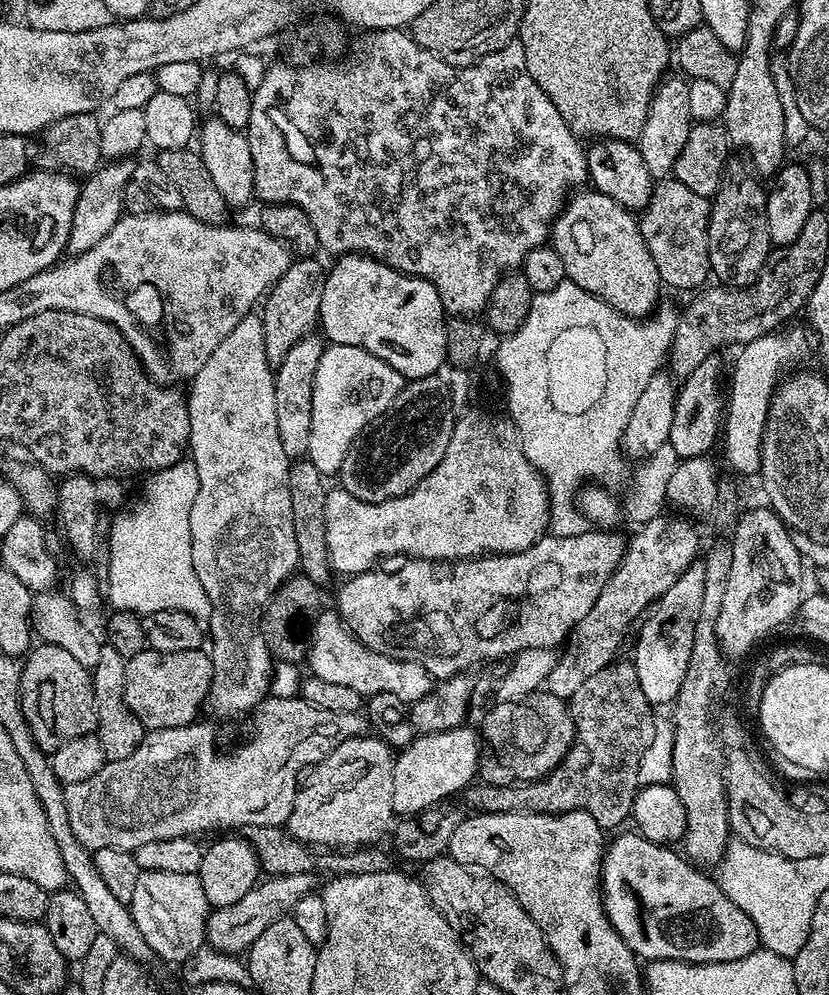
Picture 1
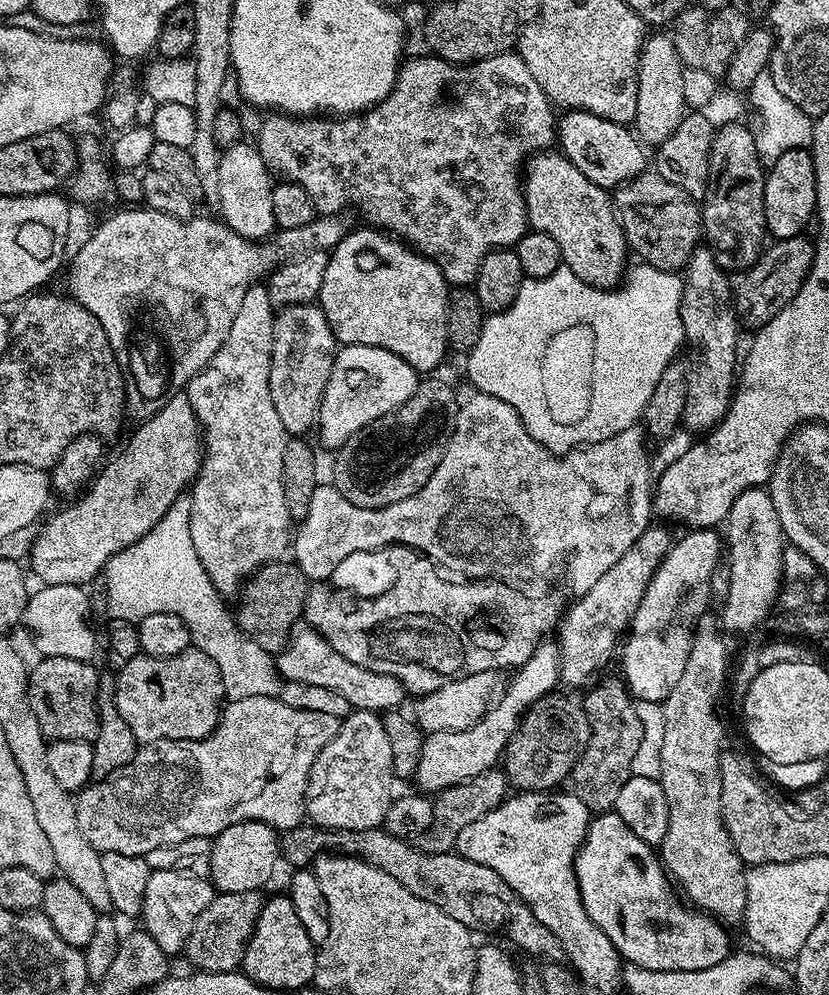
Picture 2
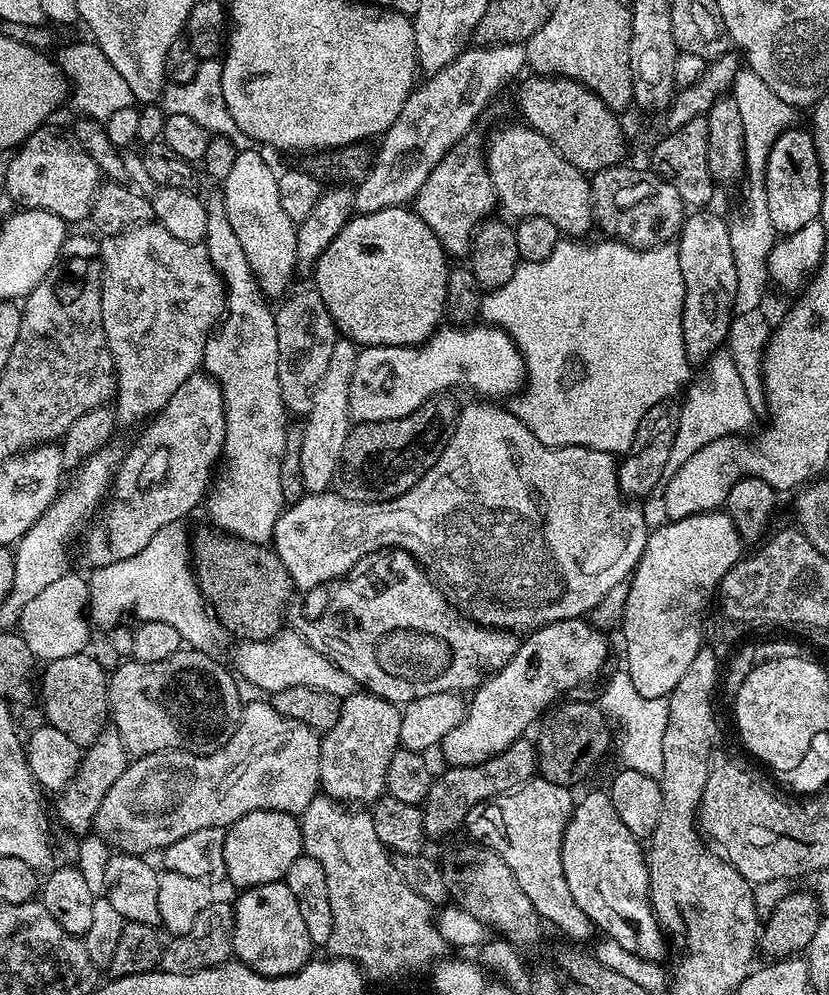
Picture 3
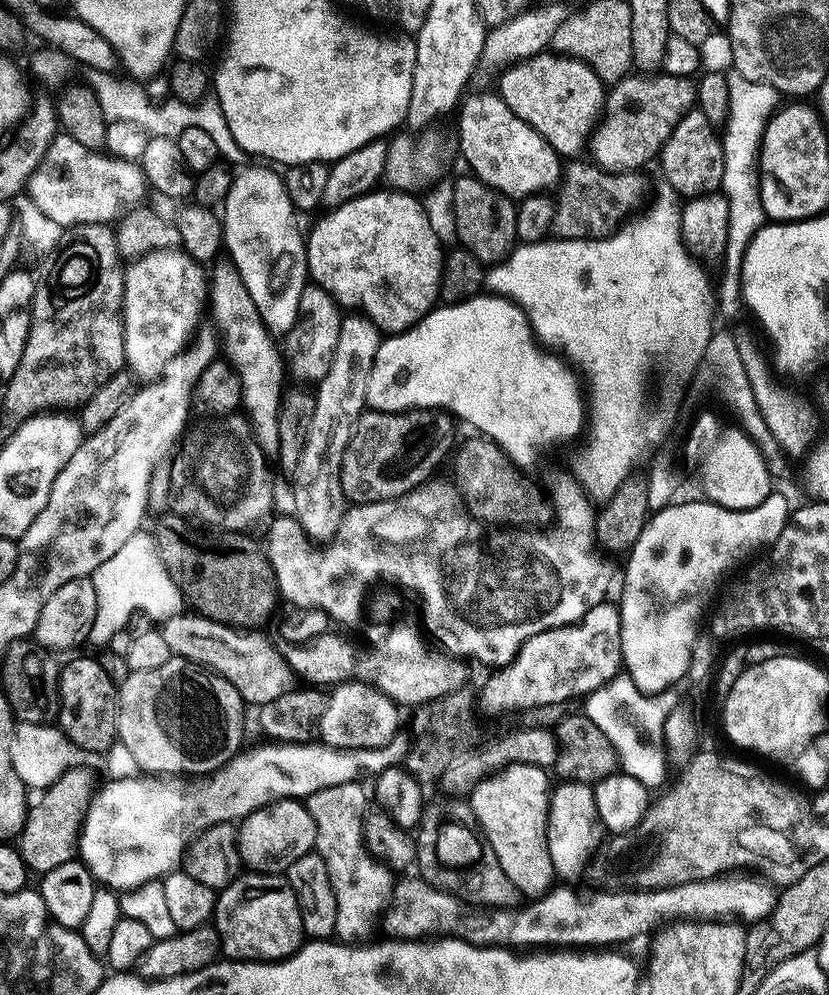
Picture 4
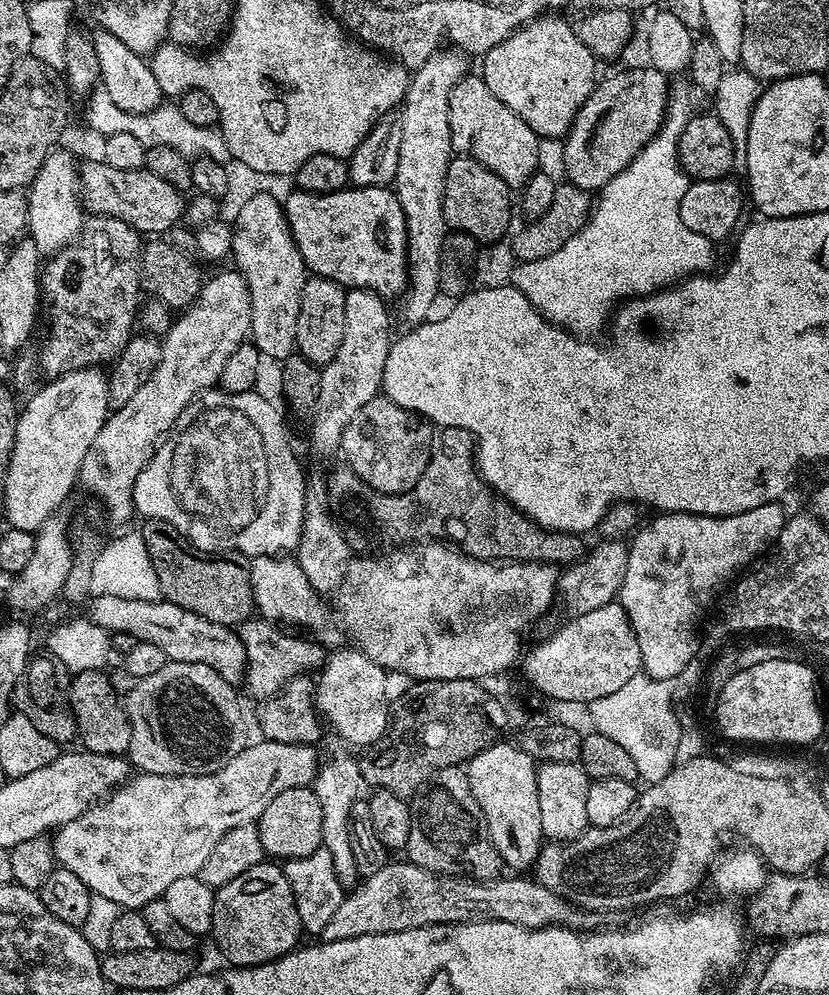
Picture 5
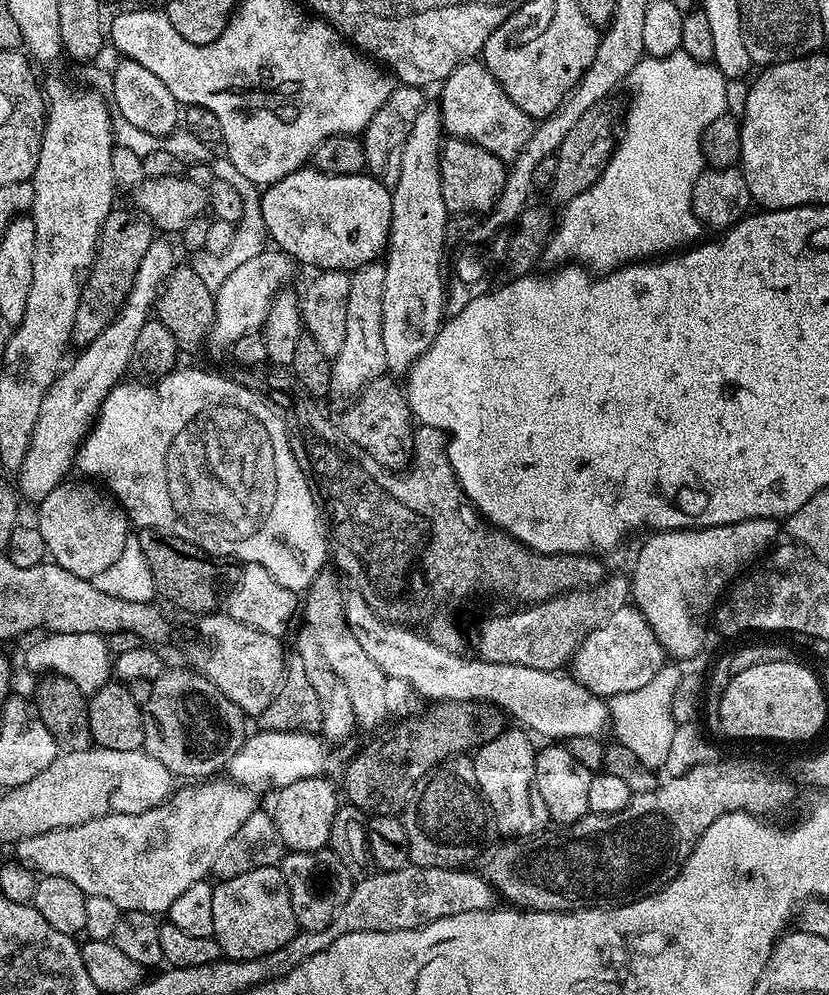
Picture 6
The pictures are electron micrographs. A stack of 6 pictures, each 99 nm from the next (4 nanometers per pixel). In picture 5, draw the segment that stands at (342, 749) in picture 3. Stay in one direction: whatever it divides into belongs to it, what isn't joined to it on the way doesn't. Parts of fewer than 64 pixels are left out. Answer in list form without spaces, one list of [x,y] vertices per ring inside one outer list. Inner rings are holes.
[[[355,647],[340,648],[329,655],[319,673],[320,685],[315,685],[316,707],[323,719],[348,744],[376,744],[389,731],[389,673],[364,652]]]

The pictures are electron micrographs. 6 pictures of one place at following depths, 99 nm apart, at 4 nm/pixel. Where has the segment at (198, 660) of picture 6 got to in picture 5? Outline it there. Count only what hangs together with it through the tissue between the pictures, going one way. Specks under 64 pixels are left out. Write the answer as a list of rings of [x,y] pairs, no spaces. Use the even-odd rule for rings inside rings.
[[[253,616],[239,625],[237,632],[247,652],[248,667],[245,673],[245,683],[252,695],[260,700],[275,696],[286,688],[293,680],[305,675],[304,672],[317,671],[326,659],[326,651],[318,644],[311,644],[286,634],[278,634],[274,638],[264,638],[266,622],[263,617]]]

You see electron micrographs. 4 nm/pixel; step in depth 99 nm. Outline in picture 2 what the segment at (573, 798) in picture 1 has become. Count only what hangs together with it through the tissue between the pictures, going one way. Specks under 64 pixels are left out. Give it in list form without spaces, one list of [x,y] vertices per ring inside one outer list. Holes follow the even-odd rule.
[[[616,680],[604,681],[582,700],[592,736],[569,776],[568,786],[592,812],[609,811],[615,807],[619,791],[632,775],[634,756],[642,742],[644,727],[638,718],[635,699],[627,685]]]

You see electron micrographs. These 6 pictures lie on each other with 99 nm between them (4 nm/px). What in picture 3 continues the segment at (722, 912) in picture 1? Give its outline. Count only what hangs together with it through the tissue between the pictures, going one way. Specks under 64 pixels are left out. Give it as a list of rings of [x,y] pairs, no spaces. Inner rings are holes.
[[[607,791],[588,792],[575,801],[572,817],[564,831],[562,842],[562,870],[566,874],[566,886],[570,886],[570,894],[574,902],[590,918],[597,929],[604,931],[609,940],[618,942],[622,950],[630,950],[638,954],[638,958],[663,961],[663,956],[670,949],[669,941],[662,931],[652,903],[648,897],[648,861],[641,841],[630,830],[622,818],[618,818],[618,810],[614,810],[614,802],[608,797]]]

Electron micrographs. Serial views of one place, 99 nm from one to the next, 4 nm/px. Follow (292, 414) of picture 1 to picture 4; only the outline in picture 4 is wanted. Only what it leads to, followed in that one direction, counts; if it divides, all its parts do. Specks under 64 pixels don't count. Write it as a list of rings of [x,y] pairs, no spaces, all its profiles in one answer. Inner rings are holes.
[[[309,283],[302,290],[297,320],[282,340],[282,356],[286,361],[286,368],[291,379],[293,376],[296,380],[319,382],[323,378],[330,369],[331,360],[334,358],[341,319],[342,309],[340,305],[330,294],[326,294],[326,290],[322,290],[313,283]]]

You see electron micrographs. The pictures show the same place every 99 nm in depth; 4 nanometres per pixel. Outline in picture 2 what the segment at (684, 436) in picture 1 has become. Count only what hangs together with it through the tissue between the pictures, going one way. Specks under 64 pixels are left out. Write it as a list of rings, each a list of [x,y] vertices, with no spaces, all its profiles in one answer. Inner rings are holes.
[[[698,246],[694,254],[682,269],[682,279],[684,281],[684,293],[680,303],[680,313],[682,314],[682,326],[684,327],[684,339],[690,345],[700,344],[696,348],[696,357],[692,360],[692,368],[687,369],[686,383],[686,406],[684,407],[683,427],[689,428],[696,434],[704,434],[716,427],[720,419],[728,412],[728,407],[732,401],[732,393],[738,383],[738,352],[736,356],[736,343],[740,340],[741,325],[738,323],[736,309],[734,307],[734,284],[729,273],[724,271],[722,266],[718,266],[716,255],[707,246]]]

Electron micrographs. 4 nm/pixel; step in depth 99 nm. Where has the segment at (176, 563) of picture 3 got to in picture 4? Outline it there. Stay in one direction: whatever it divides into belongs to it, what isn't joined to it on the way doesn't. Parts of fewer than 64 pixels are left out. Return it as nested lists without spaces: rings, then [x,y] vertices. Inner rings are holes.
[[[148,530],[136,532],[134,538],[130,538],[130,542],[126,542],[126,546],[122,546],[122,550],[118,550],[118,554],[114,554],[114,558],[102,562],[102,566],[98,566],[98,570],[94,570],[90,578],[94,582],[94,594],[98,594],[98,610],[88,631],[87,641],[101,646],[101,648],[108,645],[115,632],[126,627],[129,623],[127,620],[135,612],[141,612],[142,615],[156,620],[152,622],[163,622],[170,619],[171,616],[177,616],[186,608],[182,590],[176,585],[174,578],[170,578],[170,574],[162,562],[162,554],[158,552],[155,535]]]

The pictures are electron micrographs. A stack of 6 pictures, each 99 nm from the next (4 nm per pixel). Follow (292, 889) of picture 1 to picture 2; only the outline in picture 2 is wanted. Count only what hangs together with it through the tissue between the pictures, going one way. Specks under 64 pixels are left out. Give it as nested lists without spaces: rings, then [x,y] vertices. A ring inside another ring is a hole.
[[[221,892],[213,895],[210,906],[198,914],[198,922],[194,922],[194,930],[190,930],[190,938],[183,950],[183,955],[188,956],[193,964],[191,967],[202,972],[237,971],[264,902],[265,897],[260,892]]]

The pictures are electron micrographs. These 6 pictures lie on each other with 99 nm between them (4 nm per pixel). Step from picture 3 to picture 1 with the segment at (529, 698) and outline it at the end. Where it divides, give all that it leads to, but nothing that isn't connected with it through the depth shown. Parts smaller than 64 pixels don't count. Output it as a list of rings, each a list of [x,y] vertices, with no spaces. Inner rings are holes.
[[[468,726],[451,728],[445,732],[426,732],[417,735],[393,759],[394,766],[394,806],[393,813],[400,818],[412,818],[417,814],[426,811],[428,808],[435,808],[447,796],[463,793],[477,779],[477,768],[480,762],[481,737],[475,731],[468,729]]]

